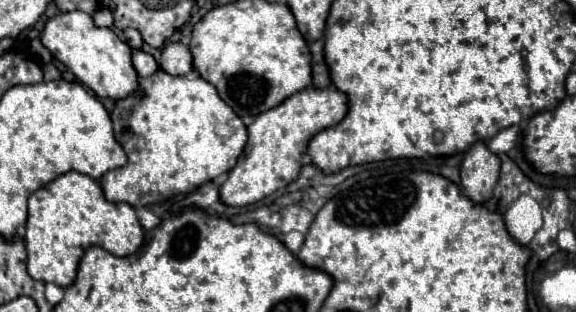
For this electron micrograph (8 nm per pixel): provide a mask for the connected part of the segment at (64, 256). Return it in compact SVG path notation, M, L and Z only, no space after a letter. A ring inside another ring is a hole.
M67 172L29 196L29 218L27 218L27 232L25 232L25 248L29 256L27 270L31 278L39 282L53 282L61 288L67 288L73 284L77 276L77 264L89 246L103 246L107 252L115 256L129 256L135 254L135 250L139 250L143 238L145 238L145 230L141 228L135 210L123 202L121 204L107 202L101 186L85 174Z

